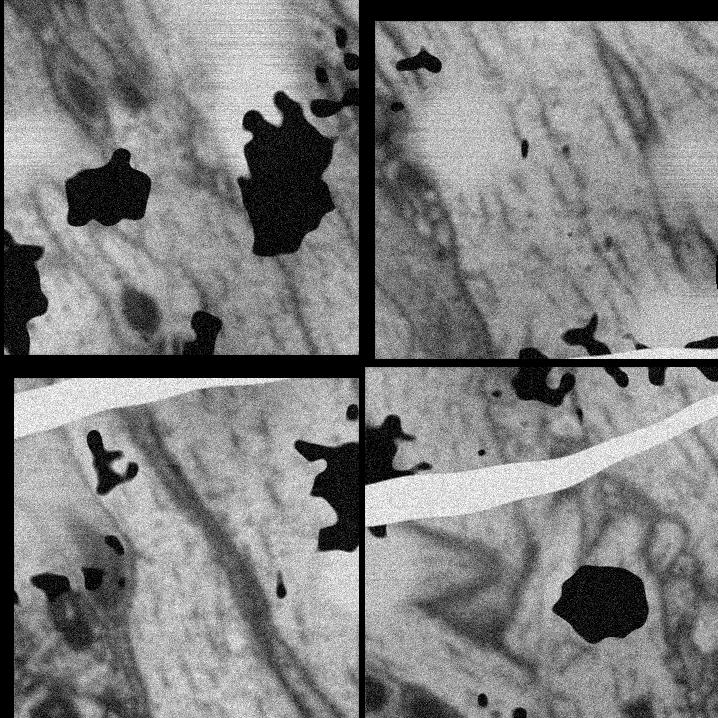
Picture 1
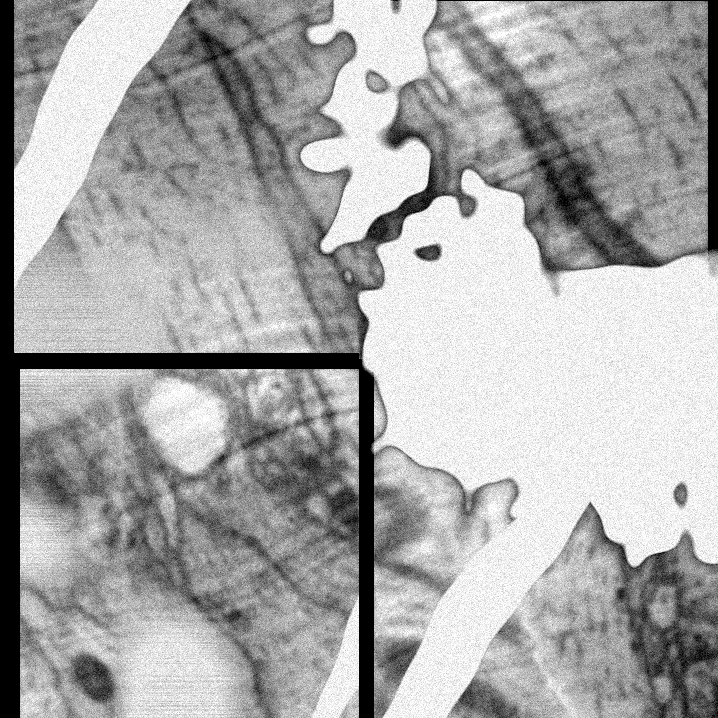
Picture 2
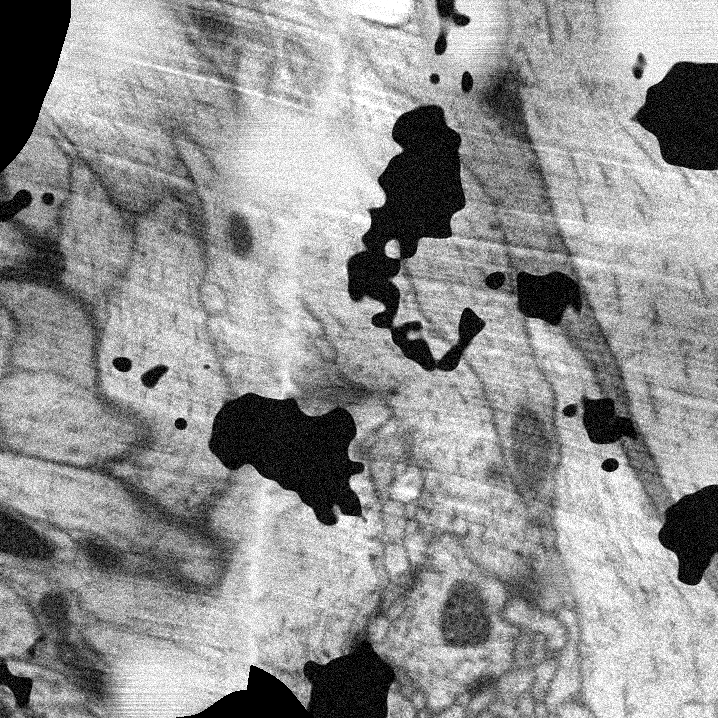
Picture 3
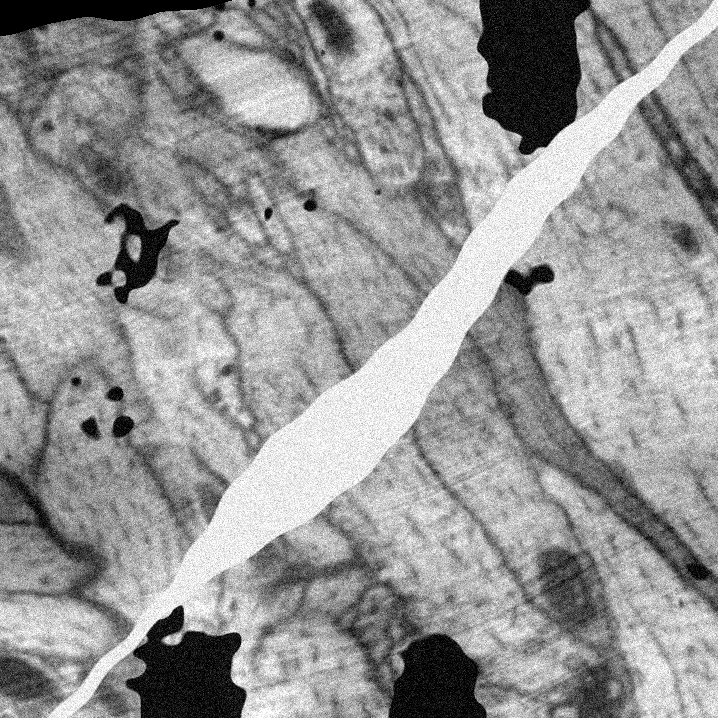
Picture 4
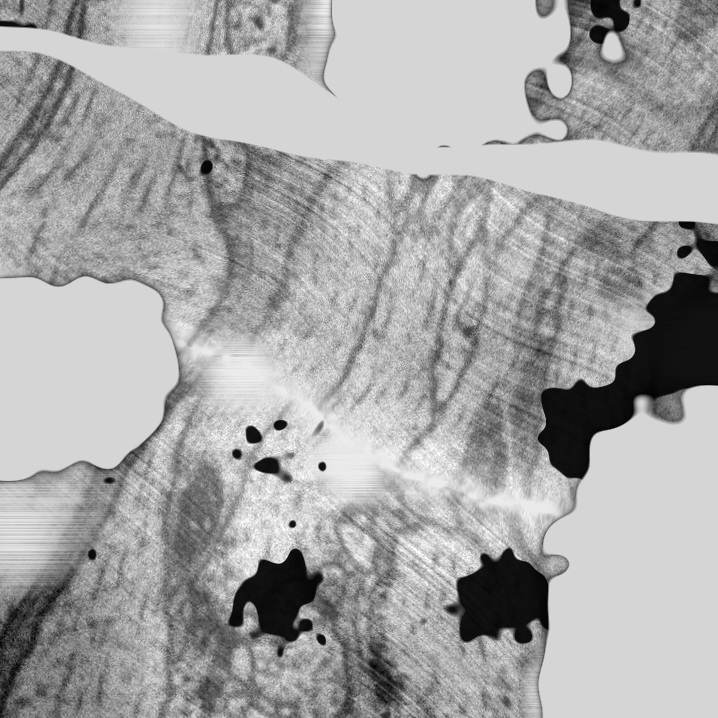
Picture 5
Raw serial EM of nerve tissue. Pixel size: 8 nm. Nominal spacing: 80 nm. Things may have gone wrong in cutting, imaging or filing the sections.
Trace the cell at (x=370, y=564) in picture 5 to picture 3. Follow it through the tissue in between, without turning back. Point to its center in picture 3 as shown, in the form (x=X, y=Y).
(x=410, y=486)

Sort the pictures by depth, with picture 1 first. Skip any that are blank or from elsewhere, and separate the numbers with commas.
1, 2, 3, 4, 5

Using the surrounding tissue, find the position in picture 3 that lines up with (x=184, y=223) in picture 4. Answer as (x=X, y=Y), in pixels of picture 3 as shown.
(x=273, y=103)

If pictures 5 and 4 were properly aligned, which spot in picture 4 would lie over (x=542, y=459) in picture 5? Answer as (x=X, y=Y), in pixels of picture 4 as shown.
(x=177, y=548)

